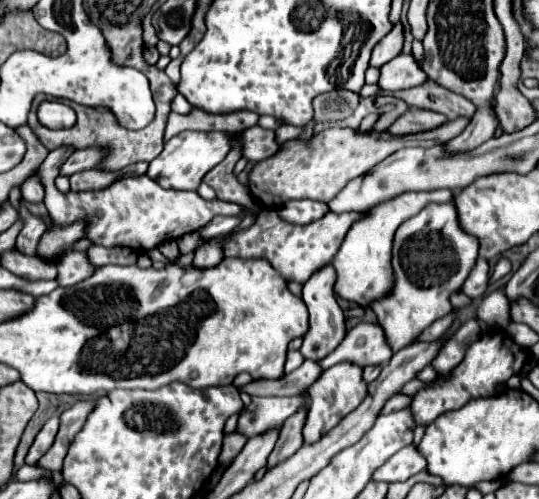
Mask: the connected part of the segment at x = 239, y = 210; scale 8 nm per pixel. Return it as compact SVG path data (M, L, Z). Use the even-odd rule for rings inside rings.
M58 147L48 153L48 157L38 167L36 175L44 185L46 197L44 205L52 217L52 223L58 227L72 225L76 221L86 223L86 239L102 247L130 247L150 251L158 247L164 239L176 239L188 231L198 231L216 215L242 215L248 209L238 203L228 201L206 201L198 191L174 191L162 189L148 175L140 177L122 177L114 185L102 191L84 191L84 193L60 193L54 185L54 179L60 173L60 165L74 153L70 147Z

